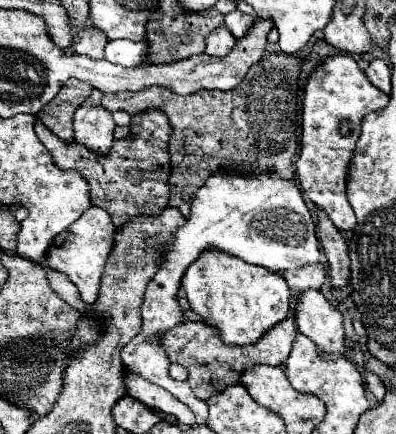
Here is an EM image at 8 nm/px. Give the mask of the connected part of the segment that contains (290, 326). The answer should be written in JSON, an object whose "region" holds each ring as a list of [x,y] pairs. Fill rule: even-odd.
{"region":[[[290,315],[288,319],[280,321],[276,327],[272,327],[258,343],[252,345],[226,345],[220,339],[220,333],[212,329],[208,323],[182,323],[168,333],[164,333],[162,347],[166,349],[168,357],[172,363],[180,363],[188,369],[188,383],[192,391],[196,393],[198,399],[206,401],[216,392],[223,391],[227,386],[239,383],[240,375],[246,368],[258,365],[258,363],[268,363],[272,367],[284,365],[288,359],[288,353],[292,349],[292,341],[296,337],[296,325],[294,317]]]}

